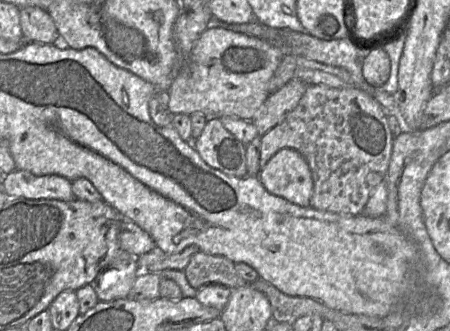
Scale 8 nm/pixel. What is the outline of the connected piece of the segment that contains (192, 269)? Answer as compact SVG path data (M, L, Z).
M200 251L192 256L184 273L196 290L207 284L220 284L230 289L249 284L237 274L234 262L223 256Z

